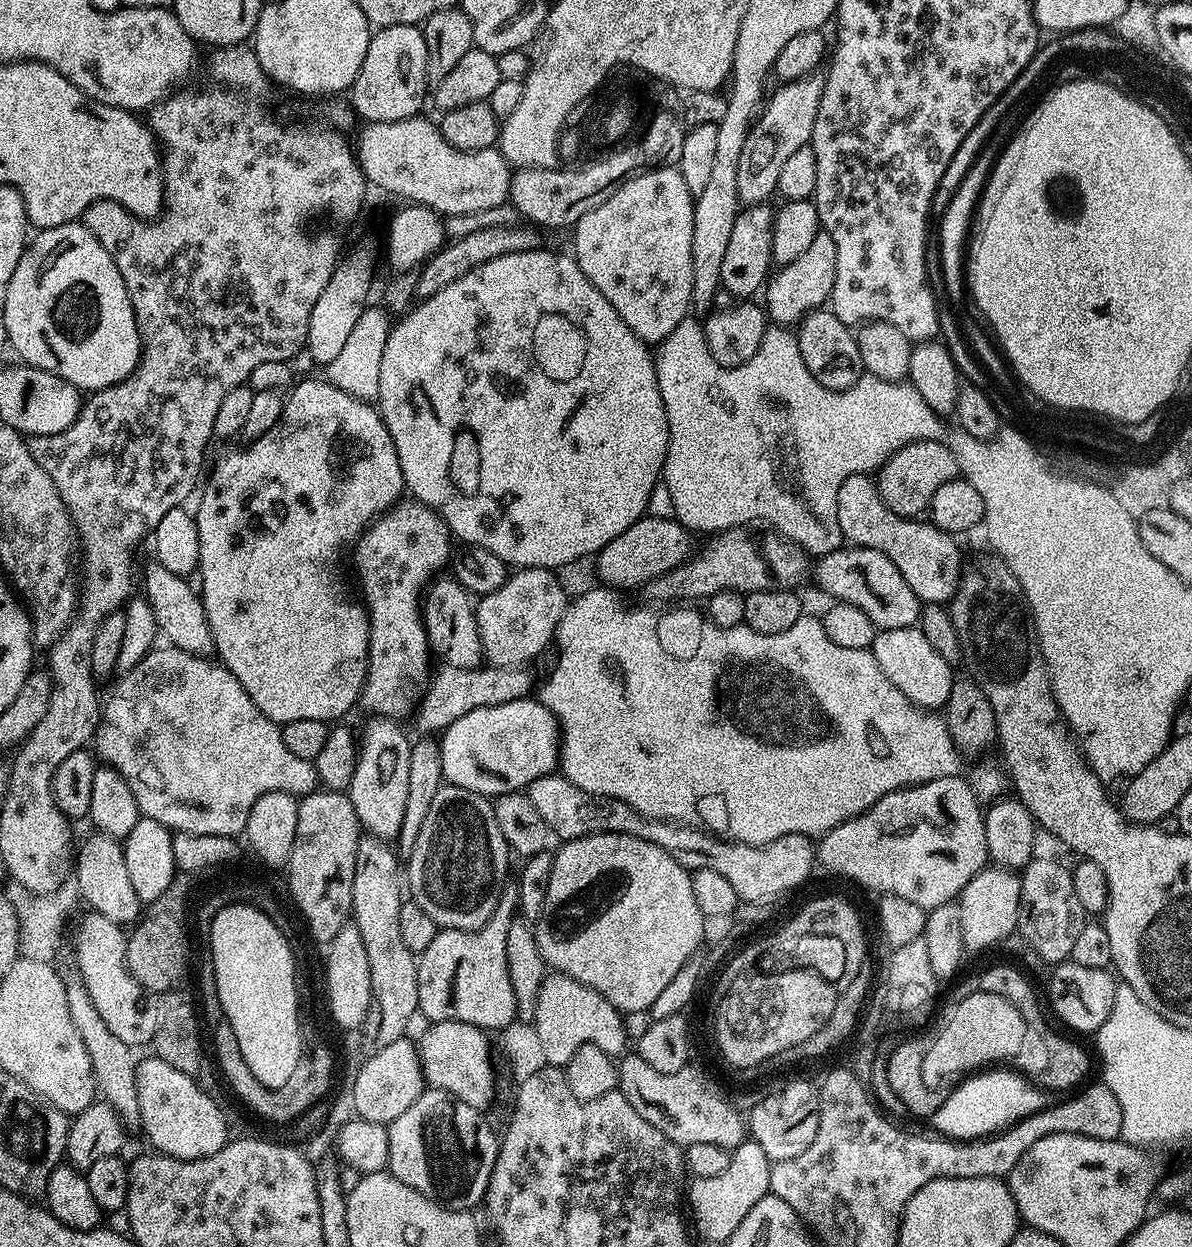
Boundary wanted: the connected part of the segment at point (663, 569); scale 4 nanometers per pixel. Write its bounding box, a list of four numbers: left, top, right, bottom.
[594,514,693,590]

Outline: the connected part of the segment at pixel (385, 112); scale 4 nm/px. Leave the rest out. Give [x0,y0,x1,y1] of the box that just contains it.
[350,24,429,122]

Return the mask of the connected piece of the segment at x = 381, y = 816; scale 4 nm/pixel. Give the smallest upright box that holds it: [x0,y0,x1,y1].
[346,718,412,842]

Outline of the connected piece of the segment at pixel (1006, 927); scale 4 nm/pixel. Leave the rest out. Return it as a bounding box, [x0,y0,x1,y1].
[960,866,1020,953]

